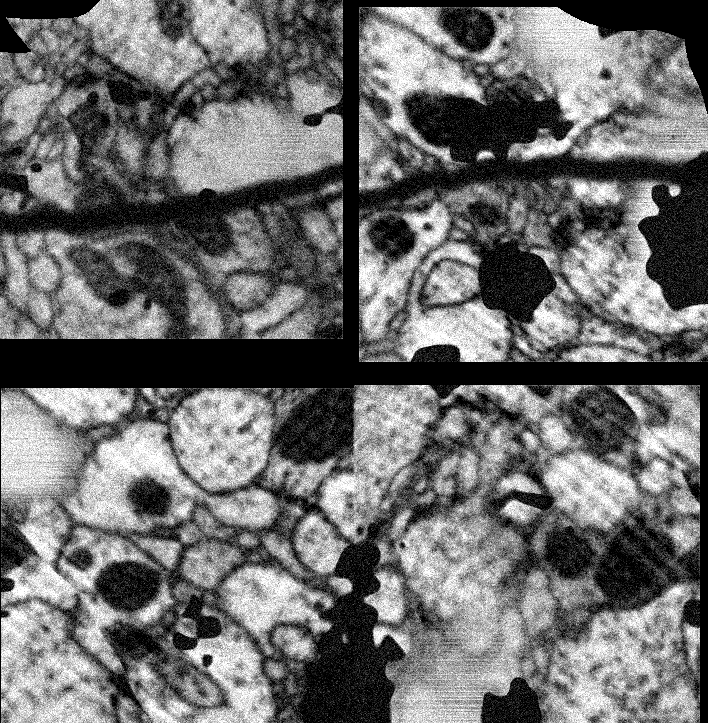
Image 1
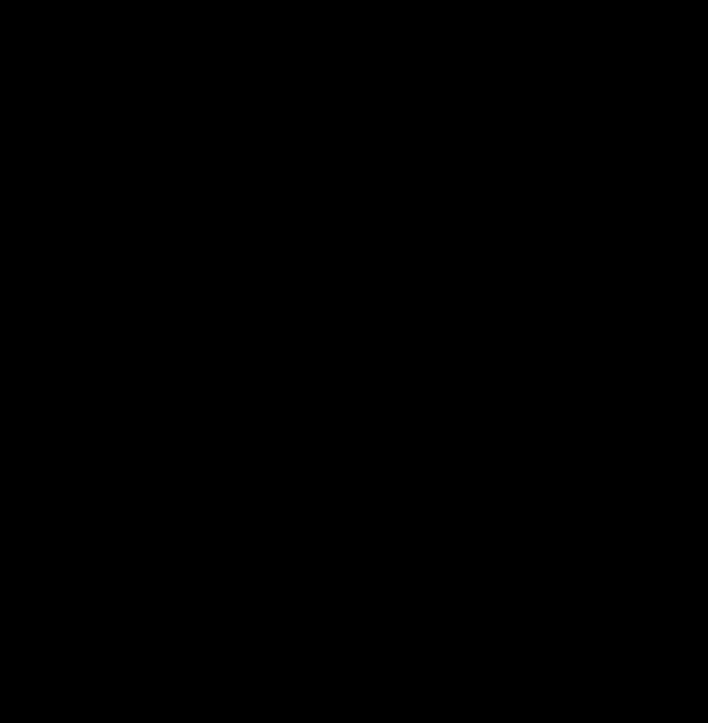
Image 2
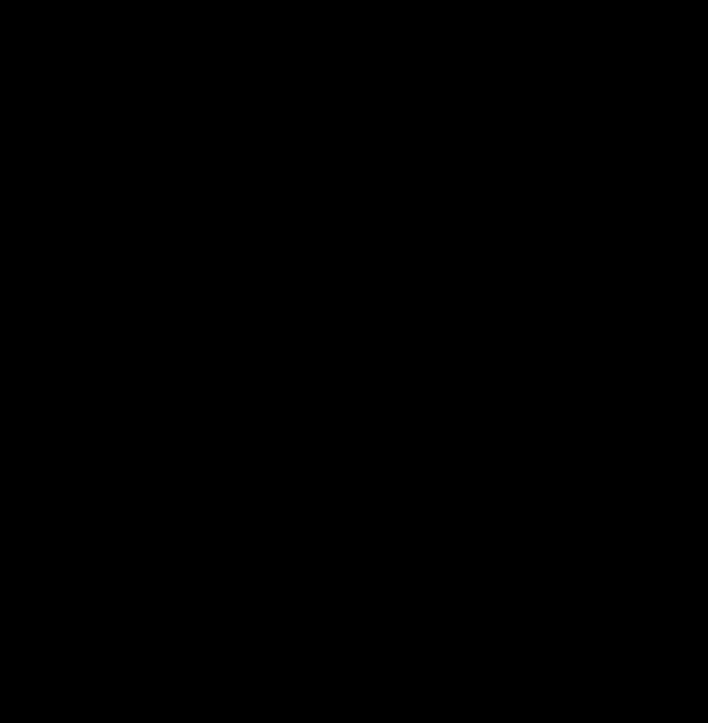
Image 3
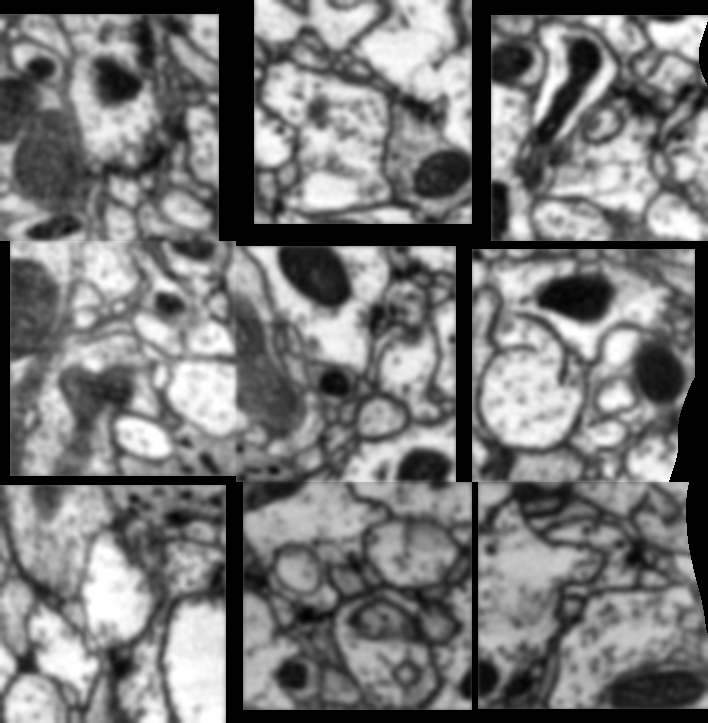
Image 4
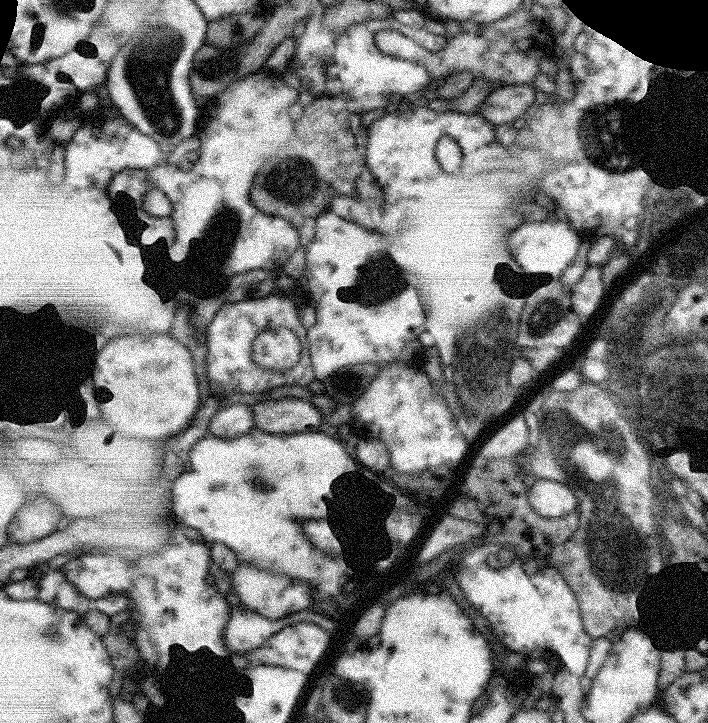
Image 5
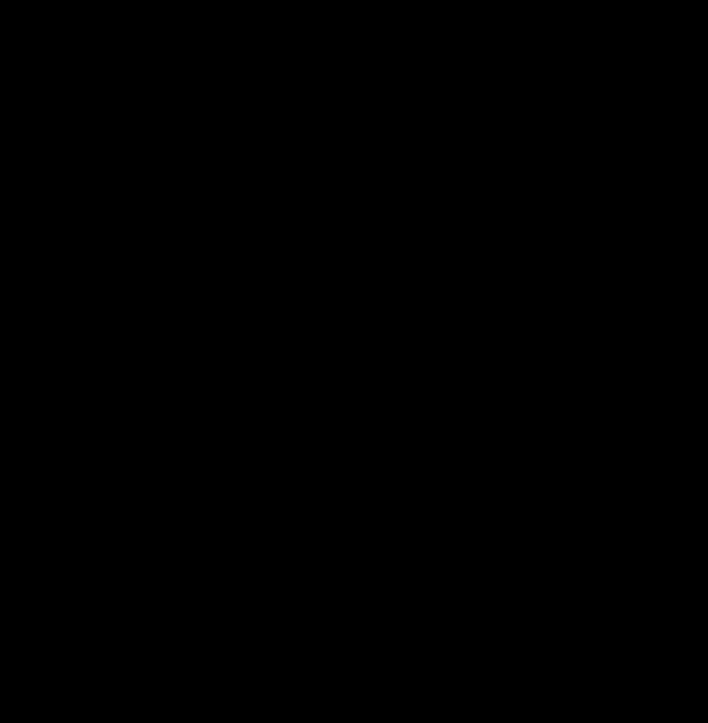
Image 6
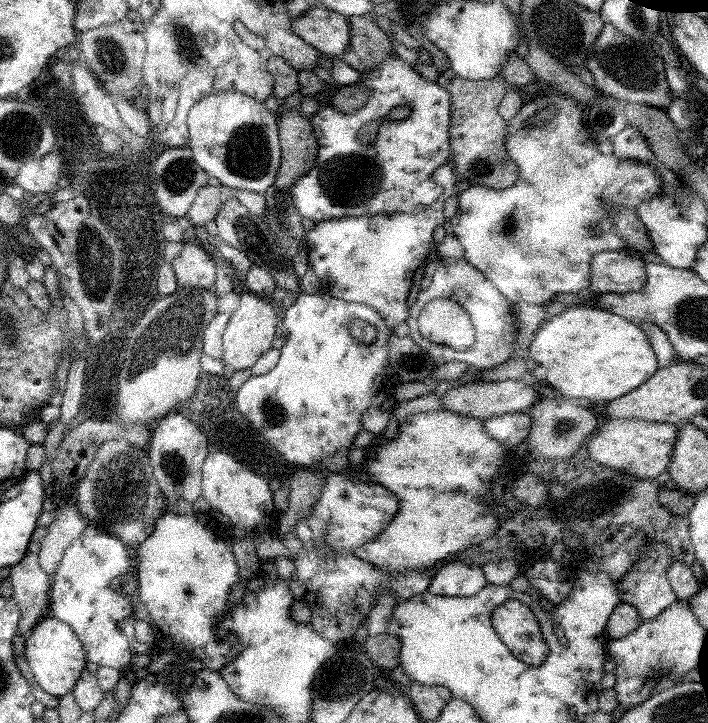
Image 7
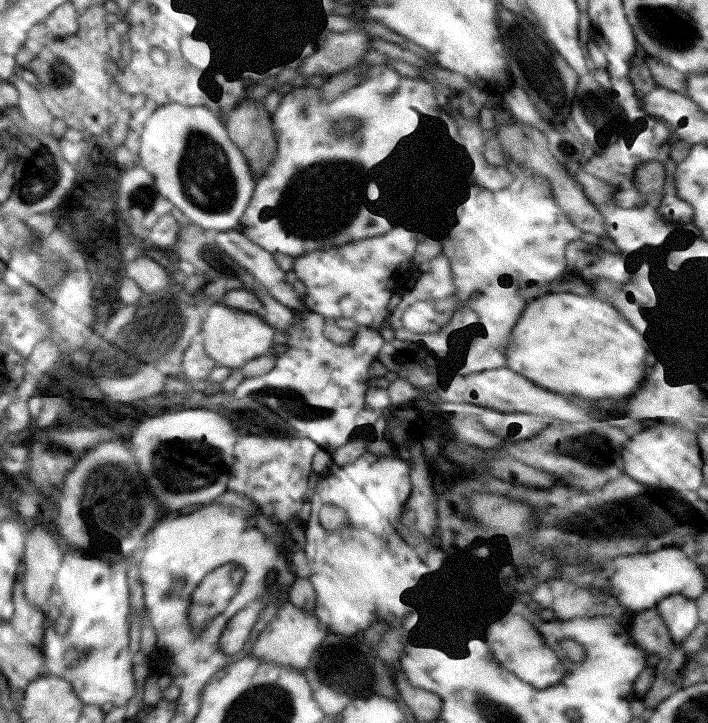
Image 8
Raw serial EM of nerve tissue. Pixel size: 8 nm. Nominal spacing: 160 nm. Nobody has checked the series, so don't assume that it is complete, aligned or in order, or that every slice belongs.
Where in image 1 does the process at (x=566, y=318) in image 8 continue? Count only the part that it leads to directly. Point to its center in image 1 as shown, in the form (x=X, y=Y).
(x=224, y=442)

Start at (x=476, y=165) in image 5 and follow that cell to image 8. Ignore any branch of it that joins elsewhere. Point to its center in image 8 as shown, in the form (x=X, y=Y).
(x=318, y=196)

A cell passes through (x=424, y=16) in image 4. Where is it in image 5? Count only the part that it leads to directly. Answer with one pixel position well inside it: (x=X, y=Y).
(x=354, y=77)

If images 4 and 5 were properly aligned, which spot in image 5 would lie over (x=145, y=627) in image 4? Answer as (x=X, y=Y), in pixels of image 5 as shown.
(x=507, y=633)

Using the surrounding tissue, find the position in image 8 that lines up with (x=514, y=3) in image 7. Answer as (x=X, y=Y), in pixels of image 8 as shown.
(x=496, y=13)

